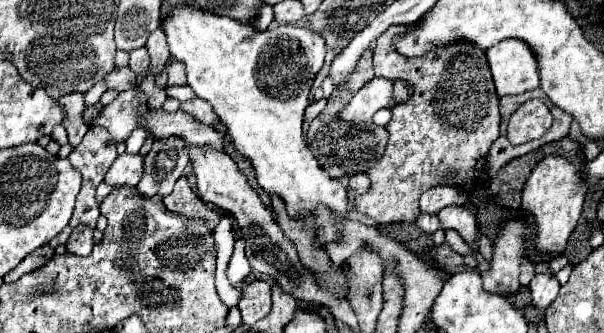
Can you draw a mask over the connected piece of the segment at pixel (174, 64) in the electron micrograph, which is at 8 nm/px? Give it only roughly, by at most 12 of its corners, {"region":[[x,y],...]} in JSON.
{"region":[[178,60],[168,64],[168,86],[184,86],[186,74]]}

